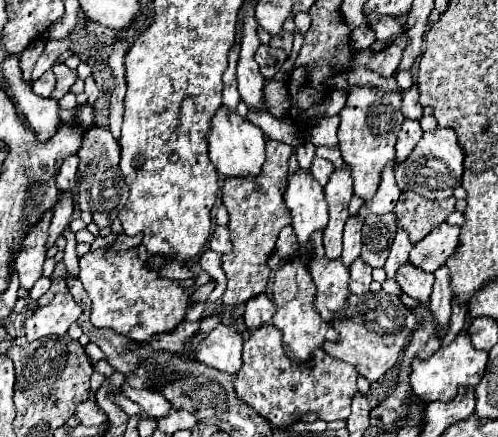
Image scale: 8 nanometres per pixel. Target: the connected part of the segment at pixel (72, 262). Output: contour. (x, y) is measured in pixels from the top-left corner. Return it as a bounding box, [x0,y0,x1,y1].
[62,229,78,277]

